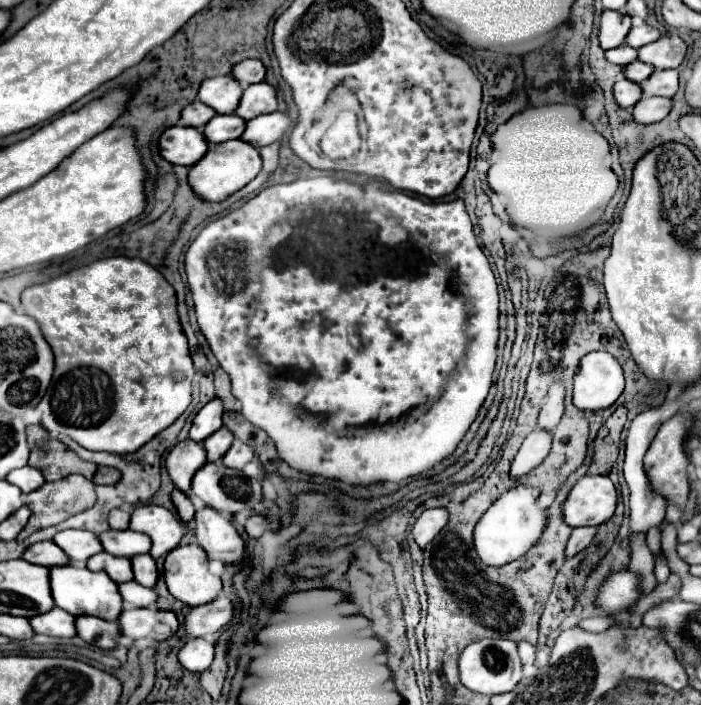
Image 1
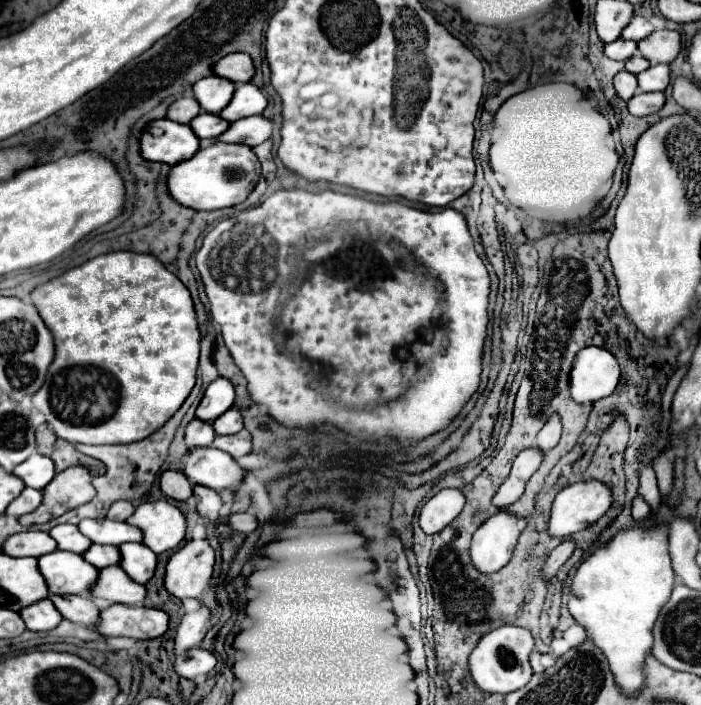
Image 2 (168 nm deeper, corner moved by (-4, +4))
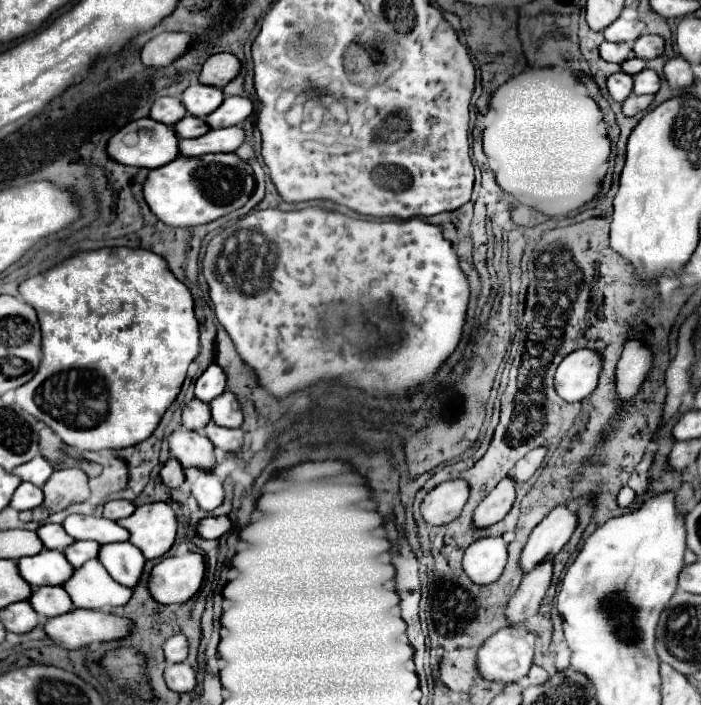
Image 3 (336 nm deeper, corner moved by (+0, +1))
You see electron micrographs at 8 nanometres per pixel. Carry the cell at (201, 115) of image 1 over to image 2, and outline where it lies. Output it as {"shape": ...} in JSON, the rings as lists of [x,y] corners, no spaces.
{"shape":[[[179,98],[167,108],[167,118],[173,122],[189,124],[191,118],[195,118],[201,112],[201,106],[195,102],[195,98]]]}

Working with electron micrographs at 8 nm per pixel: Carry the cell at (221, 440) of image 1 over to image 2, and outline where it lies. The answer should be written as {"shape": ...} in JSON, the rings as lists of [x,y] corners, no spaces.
{"shape":[[[231,406],[229,410],[225,410],[223,416],[213,420],[213,428],[217,434],[237,434],[243,428],[241,412],[235,406]]]}

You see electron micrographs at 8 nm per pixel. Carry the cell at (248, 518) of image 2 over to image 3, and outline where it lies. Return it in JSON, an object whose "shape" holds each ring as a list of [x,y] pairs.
{"shape":[[[207,517],[197,525],[197,533],[203,539],[219,539],[231,529],[229,517]]]}

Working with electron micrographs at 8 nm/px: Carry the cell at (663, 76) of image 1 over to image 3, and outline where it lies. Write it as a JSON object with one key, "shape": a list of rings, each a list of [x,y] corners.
{"shape":[[[643,69],[641,73],[635,75],[635,95],[647,95],[647,93],[657,93],[659,91],[659,77],[653,69]]]}

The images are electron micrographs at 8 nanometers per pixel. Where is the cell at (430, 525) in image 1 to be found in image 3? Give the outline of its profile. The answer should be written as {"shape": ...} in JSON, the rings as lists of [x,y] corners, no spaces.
{"shape":[[[463,479],[445,481],[429,491],[421,503],[421,515],[427,525],[447,525],[461,515],[469,499],[469,485]]]}

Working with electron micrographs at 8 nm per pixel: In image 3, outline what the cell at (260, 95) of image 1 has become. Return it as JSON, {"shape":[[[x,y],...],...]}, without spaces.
{"shape":[[[227,97],[221,107],[205,117],[205,123],[211,129],[223,129],[243,123],[253,113],[253,103],[247,97]]]}

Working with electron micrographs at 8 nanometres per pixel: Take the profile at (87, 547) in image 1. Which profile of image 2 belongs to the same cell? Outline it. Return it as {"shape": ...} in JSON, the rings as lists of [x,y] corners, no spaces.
{"shape":[[[57,524],[51,528],[49,534],[57,542],[59,550],[83,554],[91,546],[91,540],[87,536],[79,534],[79,528],[75,524]]]}

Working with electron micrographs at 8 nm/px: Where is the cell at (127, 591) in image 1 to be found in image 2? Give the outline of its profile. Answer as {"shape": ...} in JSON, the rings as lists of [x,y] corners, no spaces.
{"shape":[[[107,566],[99,570],[97,582],[89,590],[91,598],[107,600],[113,604],[143,604],[145,600],[145,586],[139,586],[137,582],[131,582],[119,566]]]}

